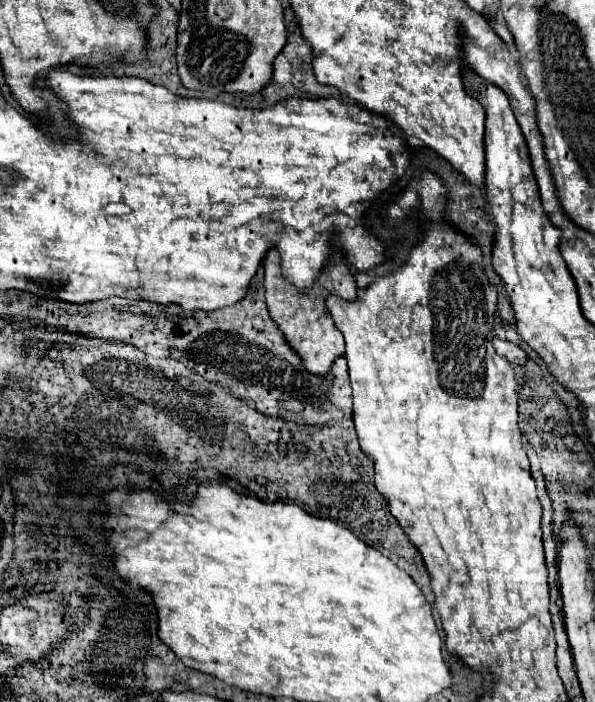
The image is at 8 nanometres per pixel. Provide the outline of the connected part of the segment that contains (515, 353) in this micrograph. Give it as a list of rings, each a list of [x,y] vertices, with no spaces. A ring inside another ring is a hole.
[[[499,337],[493,339],[493,347],[495,347],[495,353],[497,353],[497,355],[505,357],[505,359],[511,361],[511,363],[521,365],[521,363],[525,363],[525,359],[527,359],[527,355],[525,355],[525,351],[523,351],[521,347],[517,347],[517,345],[513,345],[513,343],[507,343],[507,341],[499,339]]]

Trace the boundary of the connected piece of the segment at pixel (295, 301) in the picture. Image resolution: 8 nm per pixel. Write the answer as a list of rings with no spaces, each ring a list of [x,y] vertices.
[[[277,251],[267,253],[263,267],[265,267],[265,303],[267,303],[267,311],[269,311],[271,319],[275,321],[275,325],[287,339],[287,345],[303,359],[305,369],[311,375],[319,375],[319,377],[327,375],[333,361],[345,353],[345,343],[343,343],[343,335],[339,335],[339,331],[335,331],[335,325],[331,323],[331,315],[327,315],[325,299],[329,295],[337,295],[345,301],[357,299],[355,279],[353,279],[345,259],[341,257],[341,253],[333,253],[333,257],[329,259],[329,265],[321,273],[319,281],[315,281],[315,285],[307,293],[297,291],[297,287],[293,287],[287,279],[281,277]]]

